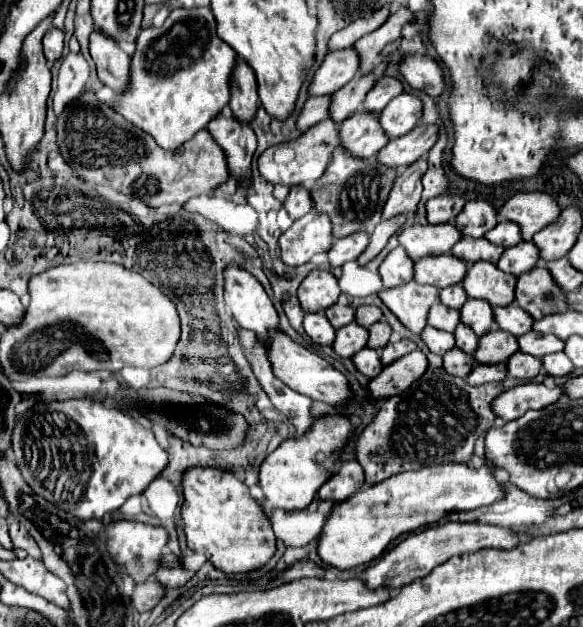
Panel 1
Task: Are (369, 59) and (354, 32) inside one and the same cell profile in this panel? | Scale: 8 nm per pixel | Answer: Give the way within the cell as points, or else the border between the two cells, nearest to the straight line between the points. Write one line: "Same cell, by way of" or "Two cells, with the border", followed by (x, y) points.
Two cells, with the border (354, 47), (354, 44), (367, 33), (380, 29), (380, 26), (388, 19), (390, 8)

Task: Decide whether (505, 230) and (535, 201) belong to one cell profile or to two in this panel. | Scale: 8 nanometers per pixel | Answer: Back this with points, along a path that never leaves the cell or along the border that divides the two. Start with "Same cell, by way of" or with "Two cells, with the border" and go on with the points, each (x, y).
Two cells, with the border (500, 220), (510, 221), (514, 224), (517, 224), (520, 227), (522, 241)

